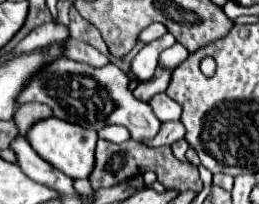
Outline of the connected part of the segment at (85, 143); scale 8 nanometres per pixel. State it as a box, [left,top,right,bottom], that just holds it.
[26,116,98,178]

